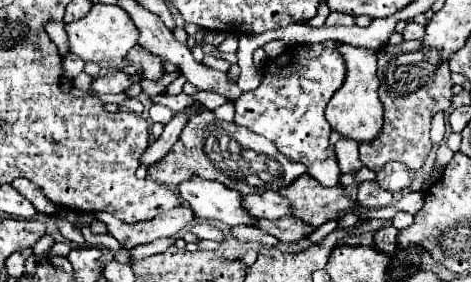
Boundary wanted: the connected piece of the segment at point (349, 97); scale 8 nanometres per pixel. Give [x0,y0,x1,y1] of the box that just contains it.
[326,43,382,143]

